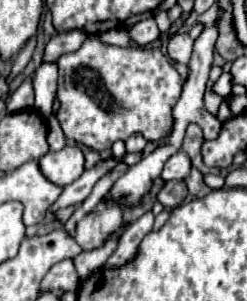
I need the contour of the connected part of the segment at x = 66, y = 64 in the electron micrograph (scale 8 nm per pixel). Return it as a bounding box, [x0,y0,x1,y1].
[56,37,182,151]

